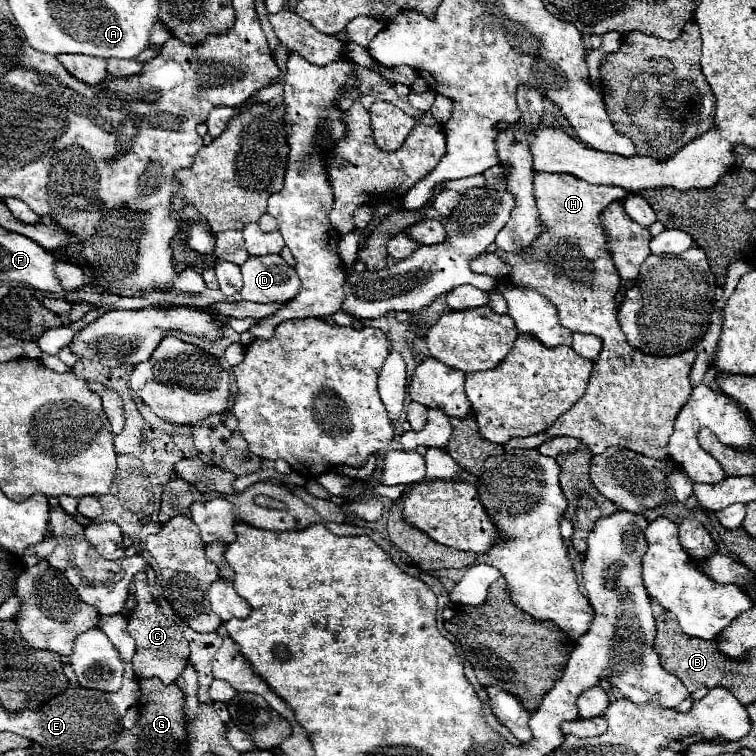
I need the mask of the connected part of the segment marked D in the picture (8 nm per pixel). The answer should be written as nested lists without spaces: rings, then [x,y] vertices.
[[[281,255],[249,257],[241,265],[243,289],[241,297],[255,303],[287,303],[301,287],[301,281],[293,267],[289,267]]]

